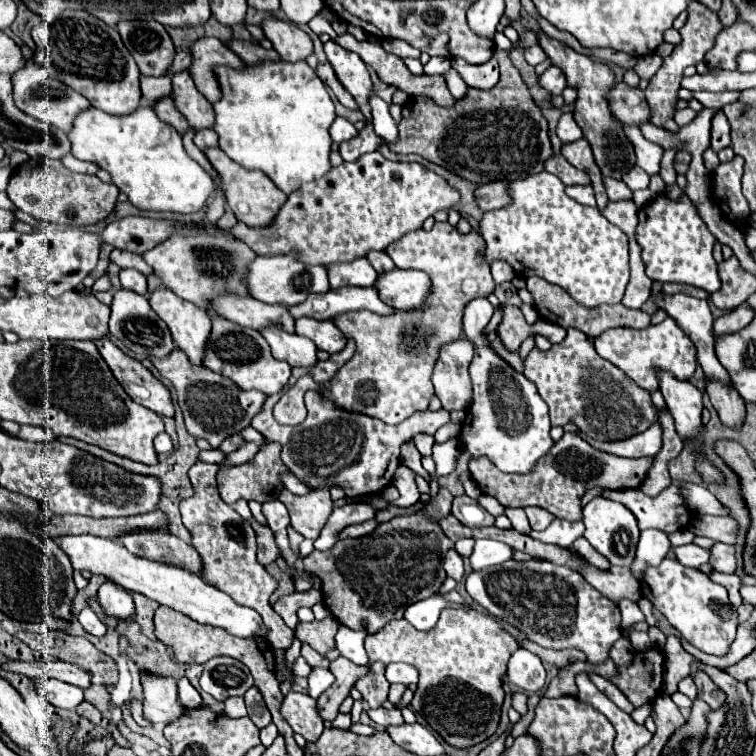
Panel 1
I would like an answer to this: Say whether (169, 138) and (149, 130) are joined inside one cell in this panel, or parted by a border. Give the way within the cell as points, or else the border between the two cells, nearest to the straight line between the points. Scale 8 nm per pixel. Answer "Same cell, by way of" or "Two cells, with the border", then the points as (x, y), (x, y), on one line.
Same cell, by way of (161, 141)

